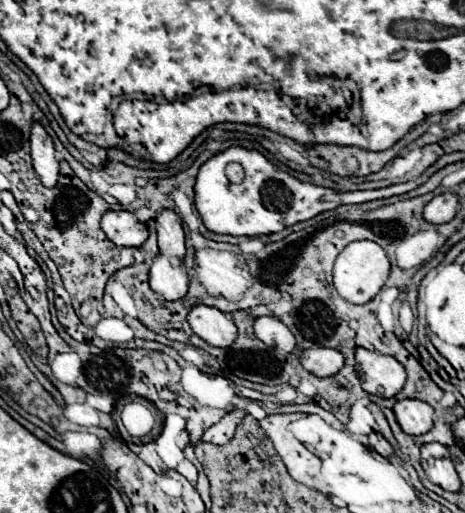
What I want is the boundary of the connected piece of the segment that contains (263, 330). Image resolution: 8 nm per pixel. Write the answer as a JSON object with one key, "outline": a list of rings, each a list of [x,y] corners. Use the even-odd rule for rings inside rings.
{"outline":[[[262,316],[254,320],[254,334],[268,346],[280,348],[284,352],[292,352],[296,346],[294,334],[286,324],[282,324],[274,316]]]}

